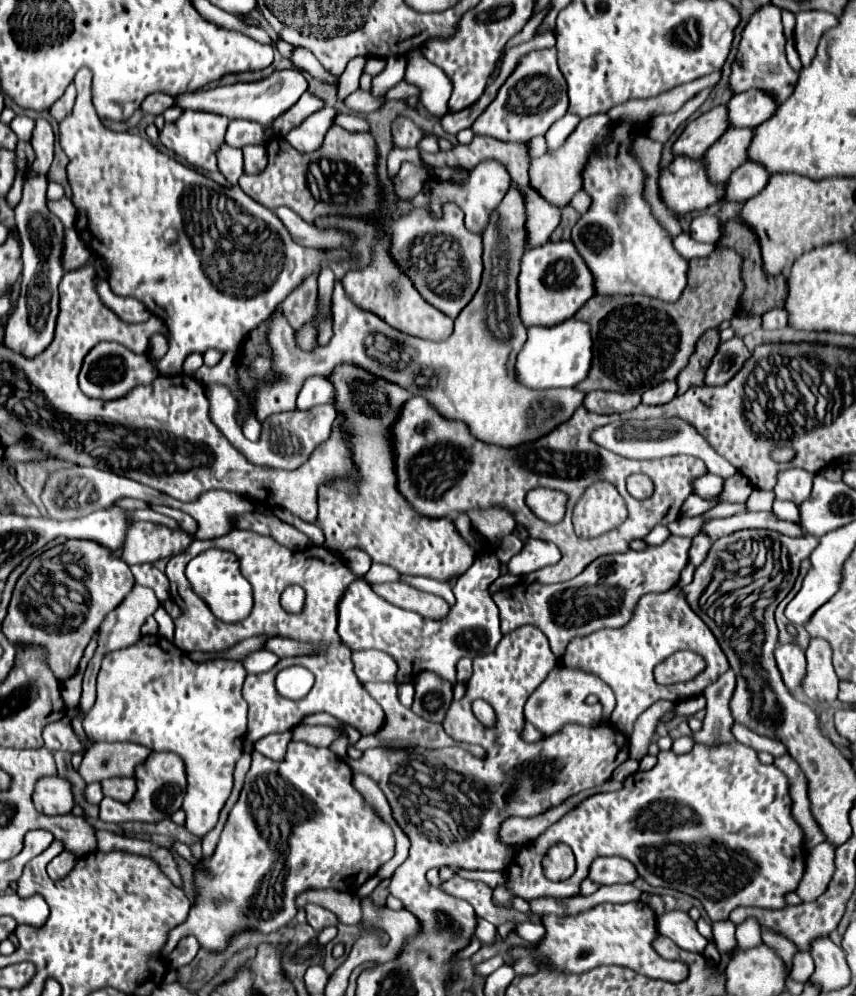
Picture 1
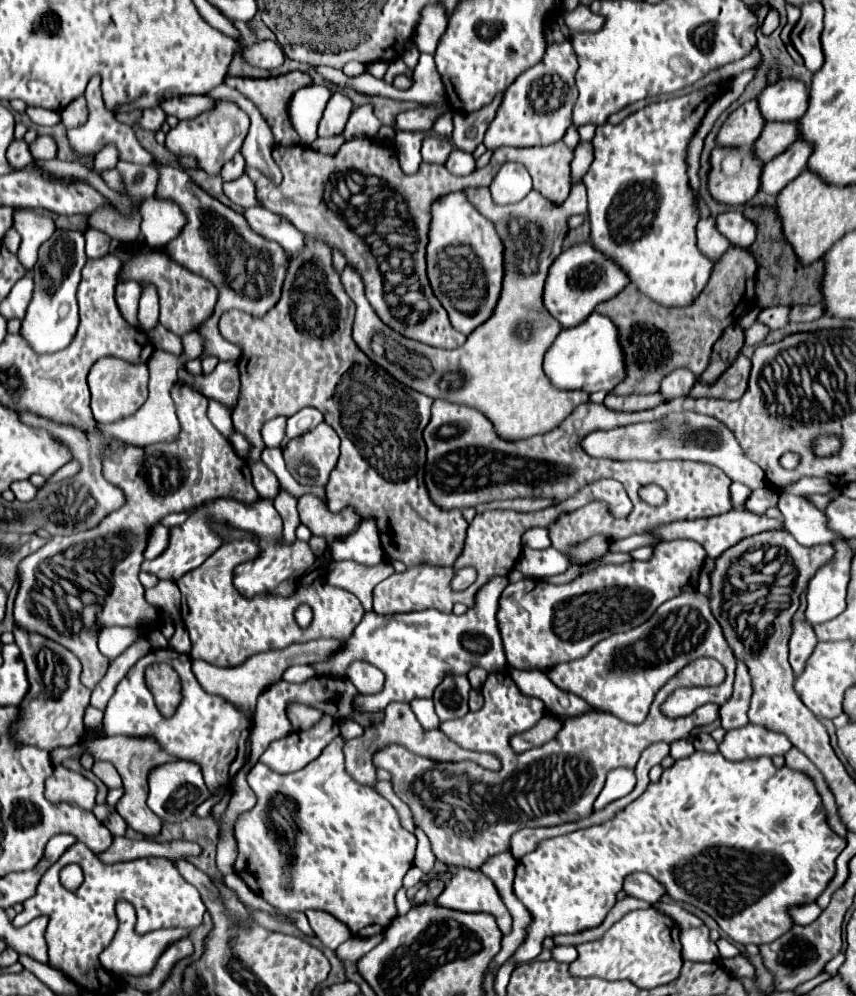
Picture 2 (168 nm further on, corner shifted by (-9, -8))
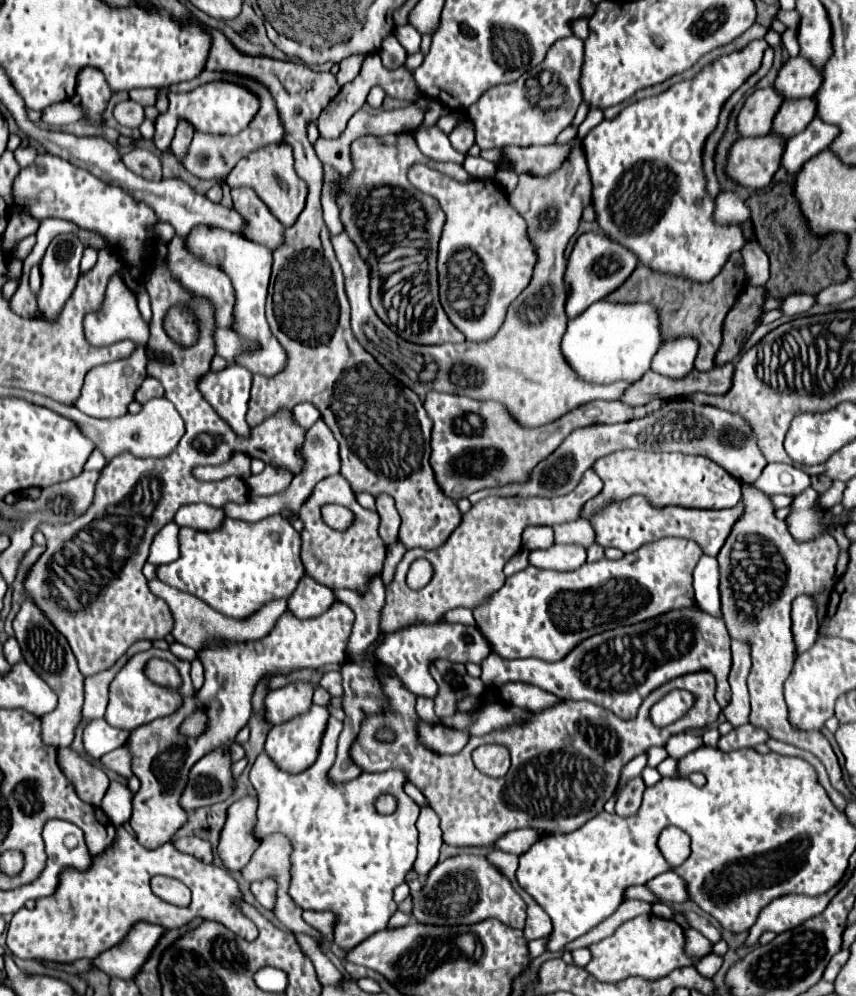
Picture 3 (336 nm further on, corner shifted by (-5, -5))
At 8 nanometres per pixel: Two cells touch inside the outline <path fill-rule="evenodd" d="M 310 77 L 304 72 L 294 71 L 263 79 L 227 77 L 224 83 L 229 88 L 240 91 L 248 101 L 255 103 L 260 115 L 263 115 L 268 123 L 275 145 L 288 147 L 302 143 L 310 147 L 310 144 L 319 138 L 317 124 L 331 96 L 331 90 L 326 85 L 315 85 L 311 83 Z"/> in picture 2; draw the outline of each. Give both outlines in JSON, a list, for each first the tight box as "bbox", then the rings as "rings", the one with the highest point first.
[{"bbox":[224,71,311,147],"rings":[[[294,71],[286,75],[263,79],[227,77],[224,79],[224,83],[229,88],[240,91],[240,94],[243,94],[248,101],[255,103],[256,108],[260,111],[260,115],[263,115],[264,120],[268,123],[275,145],[288,147],[299,144],[298,133],[292,128],[291,122],[288,119],[288,101],[291,101],[291,96],[296,90],[303,86],[311,85],[310,77],[309,74],[304,72]]]},{"bbox":[287,83,331,147],"rings":[[[314,83],[303,86],[292,94],[291,101],[288,101],[287,114],[302,145],[310,147],[319,138],[317,124],[330,96],[331,90],[326,85]]]}]

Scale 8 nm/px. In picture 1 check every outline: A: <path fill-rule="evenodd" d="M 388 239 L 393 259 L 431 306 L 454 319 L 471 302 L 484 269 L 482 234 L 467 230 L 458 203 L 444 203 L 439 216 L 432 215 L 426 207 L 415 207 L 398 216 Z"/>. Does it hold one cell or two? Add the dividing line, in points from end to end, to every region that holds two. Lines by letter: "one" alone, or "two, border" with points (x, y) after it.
A: one

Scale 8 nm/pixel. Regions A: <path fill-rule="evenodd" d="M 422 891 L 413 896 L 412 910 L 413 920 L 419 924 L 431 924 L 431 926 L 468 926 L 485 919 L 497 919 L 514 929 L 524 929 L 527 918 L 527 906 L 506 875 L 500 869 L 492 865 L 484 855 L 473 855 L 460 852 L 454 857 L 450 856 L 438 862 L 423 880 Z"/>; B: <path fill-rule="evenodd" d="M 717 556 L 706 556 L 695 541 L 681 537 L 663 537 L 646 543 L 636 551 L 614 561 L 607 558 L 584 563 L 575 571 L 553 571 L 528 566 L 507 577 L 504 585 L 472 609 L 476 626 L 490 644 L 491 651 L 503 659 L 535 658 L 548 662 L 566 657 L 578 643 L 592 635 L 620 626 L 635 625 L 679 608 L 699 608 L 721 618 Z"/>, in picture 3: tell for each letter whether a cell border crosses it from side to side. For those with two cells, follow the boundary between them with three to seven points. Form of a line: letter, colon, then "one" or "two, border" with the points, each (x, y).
A: one
B: two, border (702, 553), (692, 571), (692, 587), (695, 601), (699, 607)

